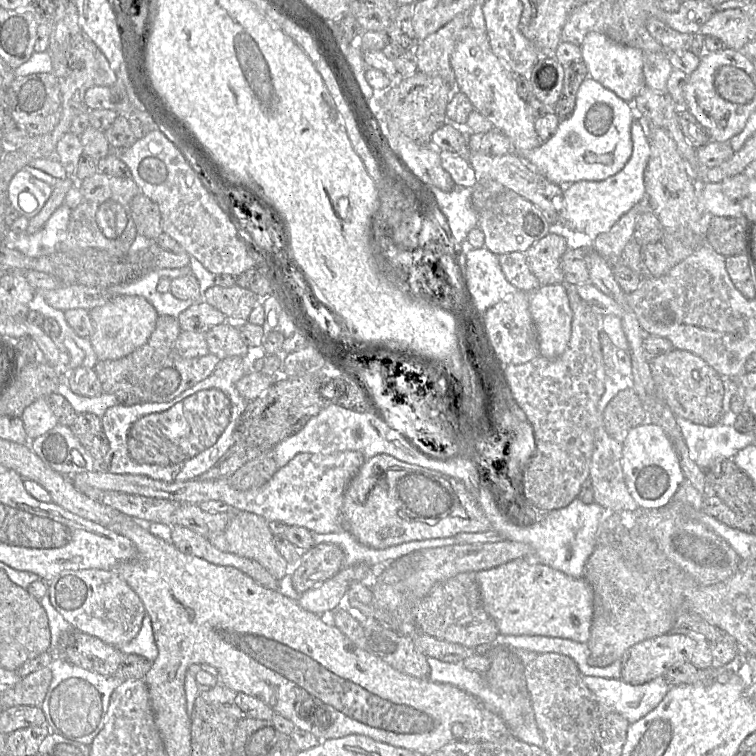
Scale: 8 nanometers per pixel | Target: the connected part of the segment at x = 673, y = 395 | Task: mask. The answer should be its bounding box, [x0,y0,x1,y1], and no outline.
[649,349,725,426]

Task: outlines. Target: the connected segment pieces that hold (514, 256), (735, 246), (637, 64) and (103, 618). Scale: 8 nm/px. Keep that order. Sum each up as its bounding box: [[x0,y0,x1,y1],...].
[[498,252,541,293],[706,216,748,257],[580,32,646,104],[47,570,146,648]]

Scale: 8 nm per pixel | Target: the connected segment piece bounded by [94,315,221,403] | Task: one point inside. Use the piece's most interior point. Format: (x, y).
(150, 372)

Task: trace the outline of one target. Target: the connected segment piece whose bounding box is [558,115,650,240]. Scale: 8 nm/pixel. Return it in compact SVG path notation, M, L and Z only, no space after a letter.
M637 115L631 125L632 154L621 171L602 181L578 181L563 187L558 215L562 224L561 234L579 236L579 240L594 240L599 234L609 231L626 212L646 197L644 172L650 157L646 127L645 118Z

